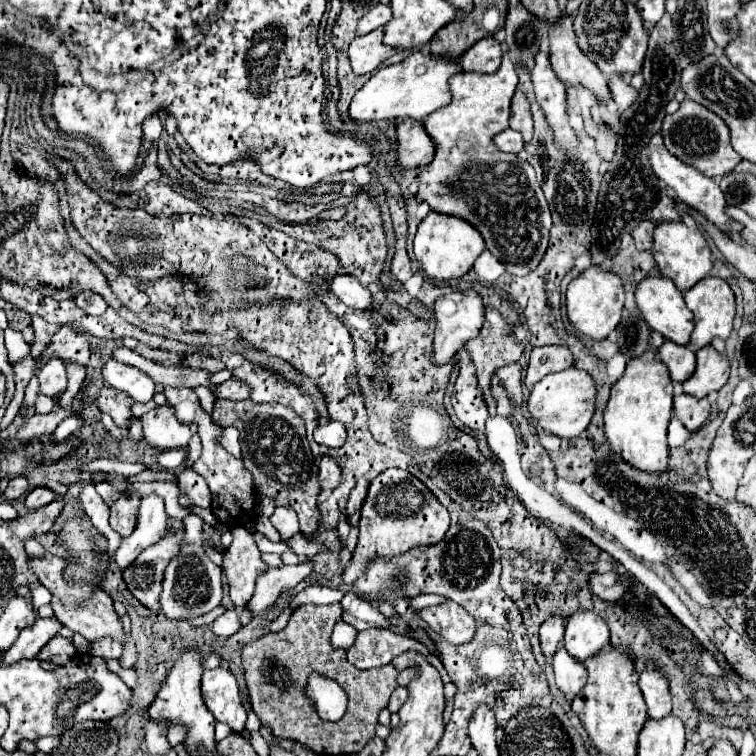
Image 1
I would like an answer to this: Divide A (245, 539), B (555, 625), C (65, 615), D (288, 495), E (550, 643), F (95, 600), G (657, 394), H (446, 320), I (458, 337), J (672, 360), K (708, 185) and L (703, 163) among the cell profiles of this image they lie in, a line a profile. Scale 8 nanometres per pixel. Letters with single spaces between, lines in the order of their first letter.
A
B E
C F
D
G
H I
J
K
L

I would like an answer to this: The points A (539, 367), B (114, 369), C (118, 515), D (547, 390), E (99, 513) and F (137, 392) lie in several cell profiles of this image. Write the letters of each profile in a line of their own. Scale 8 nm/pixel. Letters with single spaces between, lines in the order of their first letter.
A
B F
C
D
E

